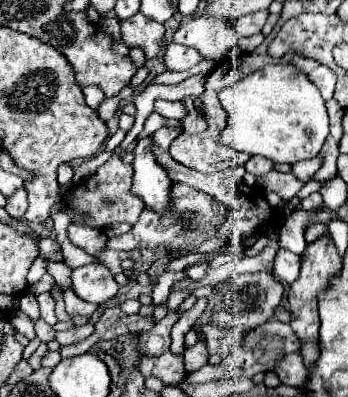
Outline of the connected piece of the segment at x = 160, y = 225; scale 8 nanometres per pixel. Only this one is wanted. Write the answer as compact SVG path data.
M172 182L172 212L168 216L156 216L156 212L144 210L138 218L138 222L130 228L128 234L120 234L108 240L108 248L114 250L134 250L134 248L150 248L150 250L162 250L162 252L192 252L198 250L204 240L212 238L218 228L226 220L226 212L222 204L212 200L212 196L198 192L194 188L188 188L186 184Z

